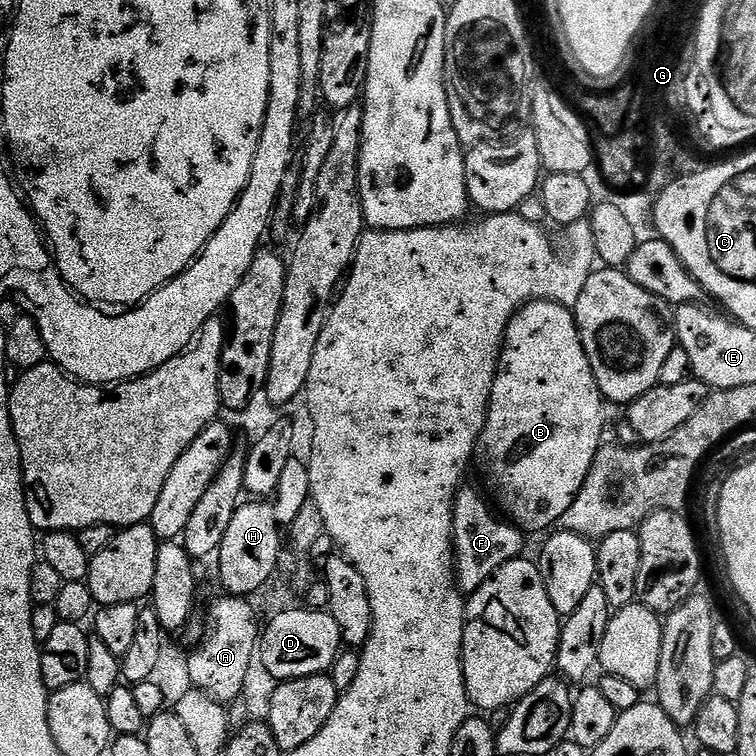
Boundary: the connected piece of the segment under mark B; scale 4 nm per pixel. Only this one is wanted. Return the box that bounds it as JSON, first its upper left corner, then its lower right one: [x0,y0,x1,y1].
[474,300,606,534]

